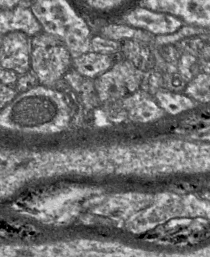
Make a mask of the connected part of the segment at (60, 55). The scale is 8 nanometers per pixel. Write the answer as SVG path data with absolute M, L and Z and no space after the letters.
M40 32L30 39L30 71L40 85L60 91L60 80L72 68L72 57L58 37Z

